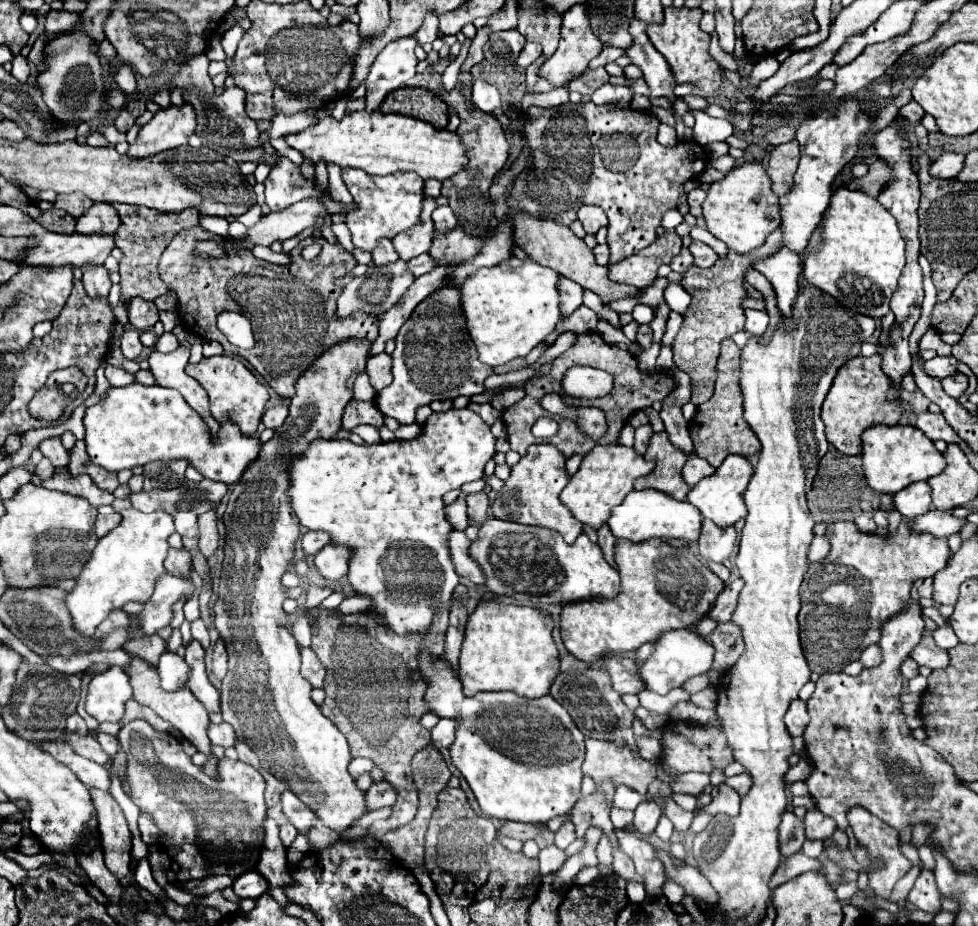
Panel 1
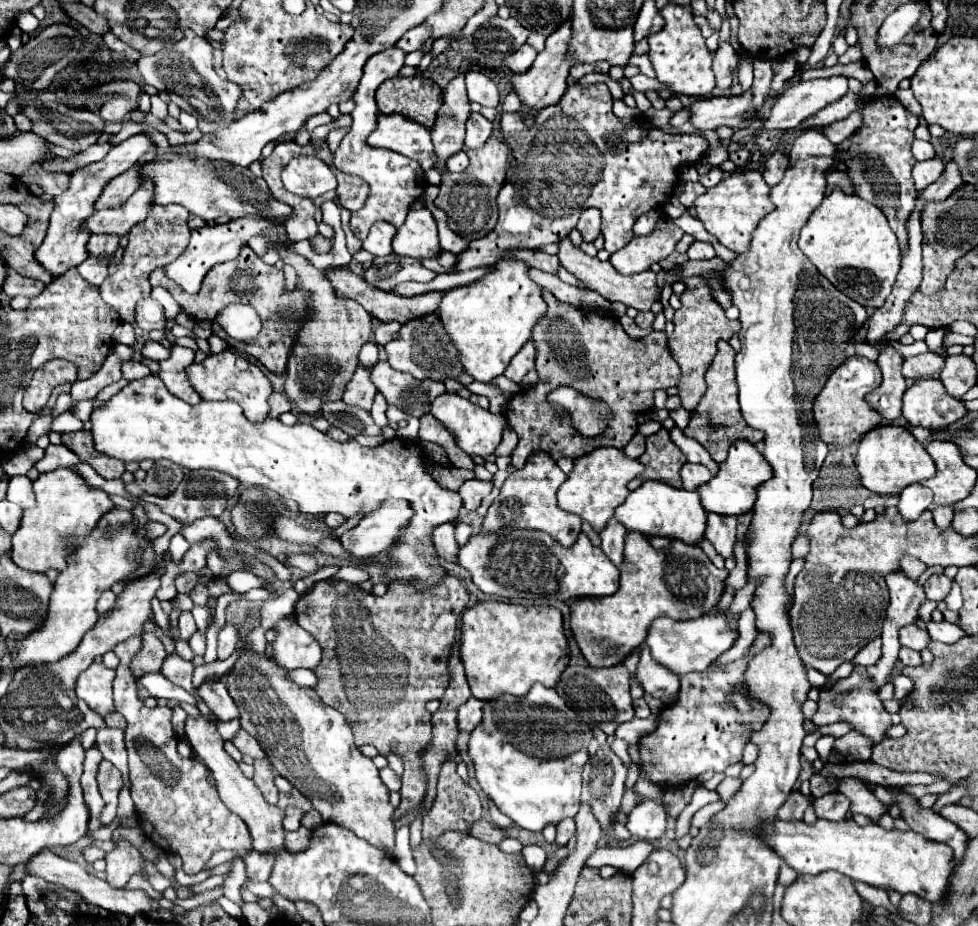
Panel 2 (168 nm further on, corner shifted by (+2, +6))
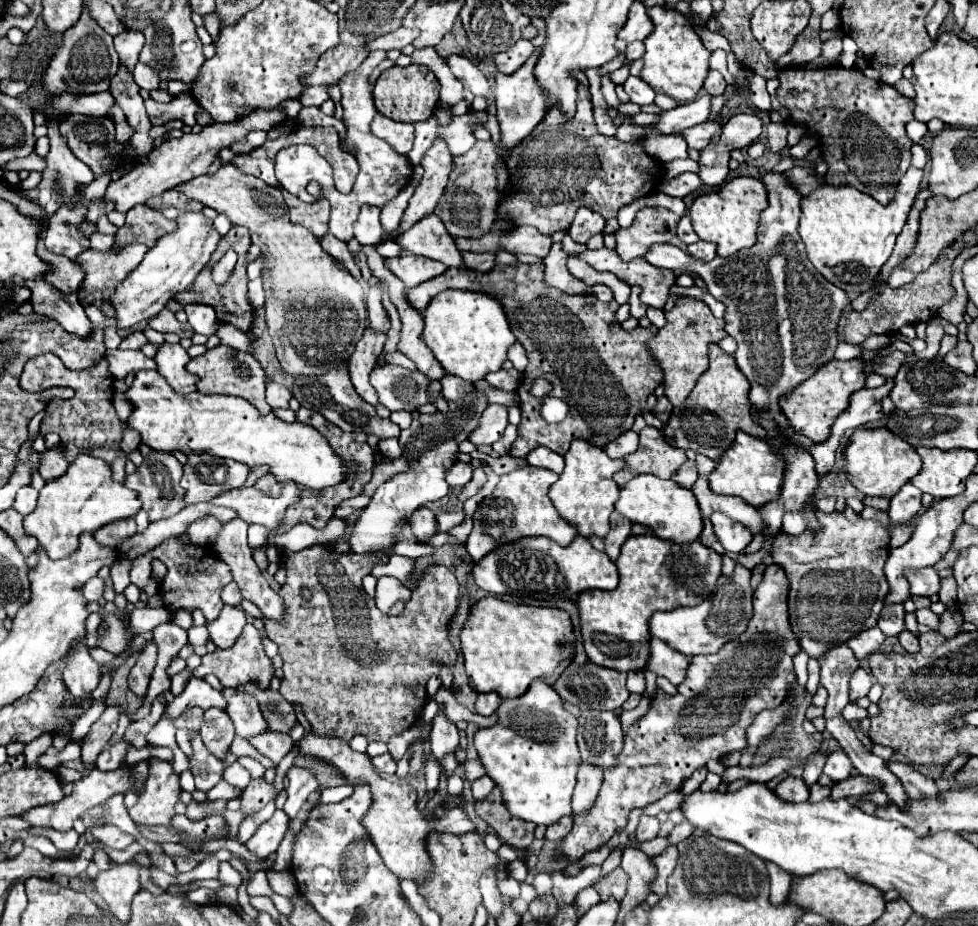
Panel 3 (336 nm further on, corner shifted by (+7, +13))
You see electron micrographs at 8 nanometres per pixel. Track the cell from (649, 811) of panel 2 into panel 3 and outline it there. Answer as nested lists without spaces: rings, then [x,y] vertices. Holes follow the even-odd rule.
[[[641,817],[639,825],[637,825],[637,831],[635,831],[635,837],[637,841],[649,841],[649,839],[655,839],[659,833],[659,821],[655,817]]]

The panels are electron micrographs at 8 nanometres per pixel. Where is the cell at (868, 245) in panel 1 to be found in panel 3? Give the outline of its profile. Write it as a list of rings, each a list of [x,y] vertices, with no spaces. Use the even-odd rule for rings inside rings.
[[[909,167],[887,205],[881,205],[871,195],[865,195],[853,187],[821,185],[805,195],[801,199],[799,235],[813,267],[829,283],[837,285],[849,295],[861,295],[869,291],[883,263],[893,253],[895,239],[905,225],[909,209],[913,207],[921,179],[923,171]]]

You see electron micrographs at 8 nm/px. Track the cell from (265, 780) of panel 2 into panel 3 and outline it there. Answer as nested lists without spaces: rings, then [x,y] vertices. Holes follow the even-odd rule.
[[[251,779],[249,787],[241,795],[241,815],[251,817],[261,811],[273,799],[273,785],[265,779]]]

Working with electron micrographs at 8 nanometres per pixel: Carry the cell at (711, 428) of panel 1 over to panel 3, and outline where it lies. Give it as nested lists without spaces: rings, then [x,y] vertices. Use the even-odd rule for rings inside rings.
[[[709,345],[709,369],[701,375],[695,389],[689,393],[681,407],[671,411],[669,423],[663,427],[663,435],[675,441],[679,449],[691,449],[713,461],[733,445],[735,433],[745,429],[753,437],[765,437],[765,429],[755,423],[749,403],[749,381],[741,375],[735,359],[727,355],[719,345]]]

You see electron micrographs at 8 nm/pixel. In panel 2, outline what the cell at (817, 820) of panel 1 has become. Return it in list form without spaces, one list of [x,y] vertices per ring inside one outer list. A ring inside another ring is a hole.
[[[840,792],[838,794],[826,794],[822,798],[814,798],[812,800],[814,812],[818,818],[824,820],[834,820],[834,822],[842,822],[842,818],[846,818],[850,800],[846,800]]]

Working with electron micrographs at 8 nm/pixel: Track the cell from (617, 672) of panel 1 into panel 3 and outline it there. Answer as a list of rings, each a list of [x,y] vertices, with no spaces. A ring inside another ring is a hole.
[[[653,637],[651,639],[651,659],[649,659],[649,671],[657,673],[659,677],[667,677],[673,685],[679,685],[685,675],[687,667],[691,663],[691,657],[675,651],[665,641]]]

